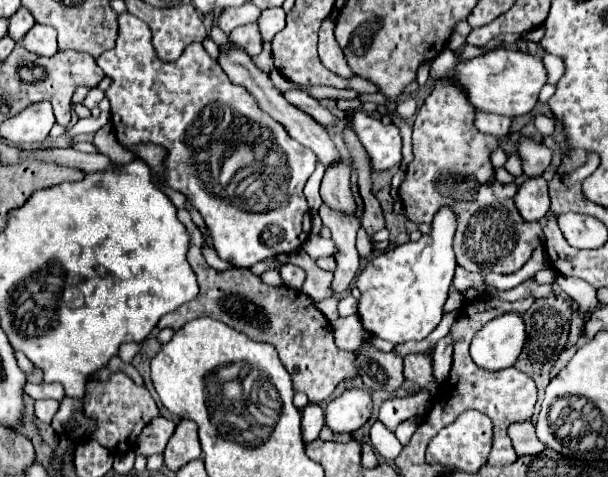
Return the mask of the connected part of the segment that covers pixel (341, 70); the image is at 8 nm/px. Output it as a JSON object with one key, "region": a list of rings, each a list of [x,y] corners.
{"region":[[[328,16],[320,28],[320,42],[318,42],[318,54],[320,54],[320,60],[322,64],[344,76],[344,78],[350,78],[352,76],[352,70],[348,68],[346,60],[344,60],[344,54],[340,50],[340,46],[336,44],[336,38],[334,38],[334,20],[332,16]]]}

